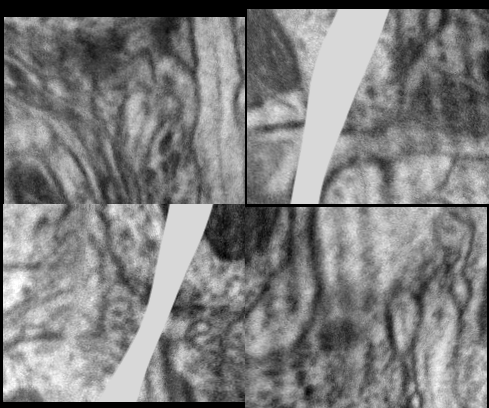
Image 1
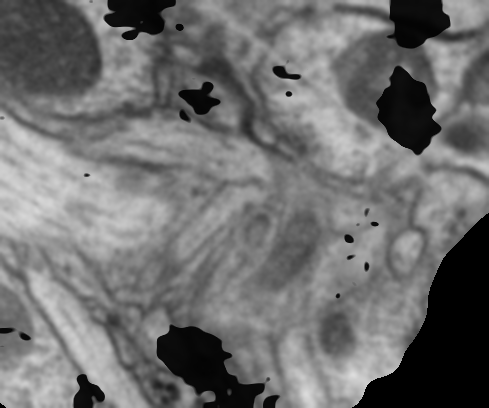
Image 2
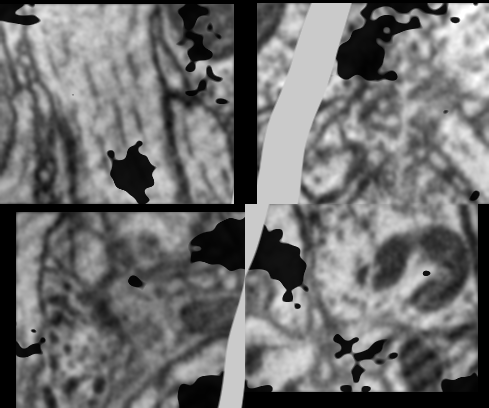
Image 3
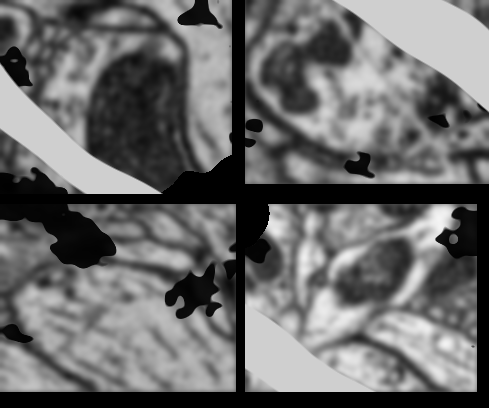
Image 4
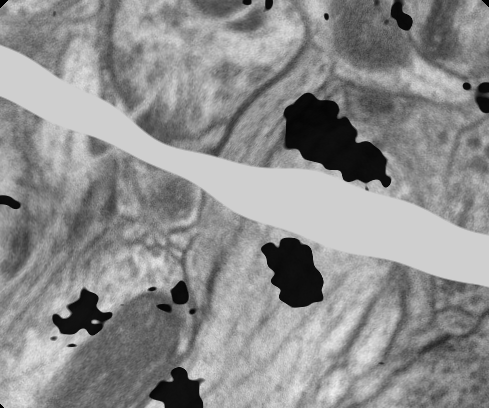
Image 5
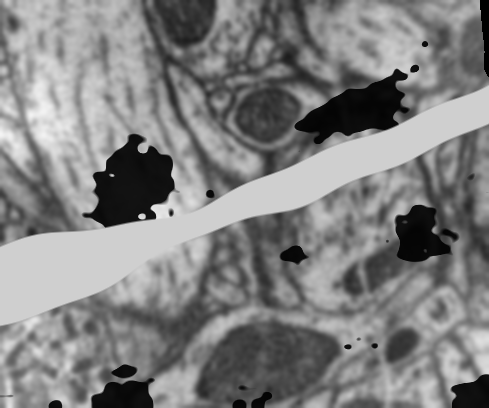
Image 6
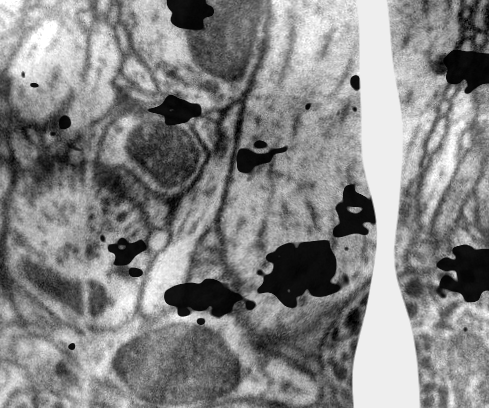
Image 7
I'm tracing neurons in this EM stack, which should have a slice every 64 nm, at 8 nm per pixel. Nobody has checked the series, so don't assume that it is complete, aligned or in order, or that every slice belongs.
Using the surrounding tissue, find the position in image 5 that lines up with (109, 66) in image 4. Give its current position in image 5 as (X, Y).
(160, 297)

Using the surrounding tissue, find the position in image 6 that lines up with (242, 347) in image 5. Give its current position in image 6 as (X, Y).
(106, 62)

